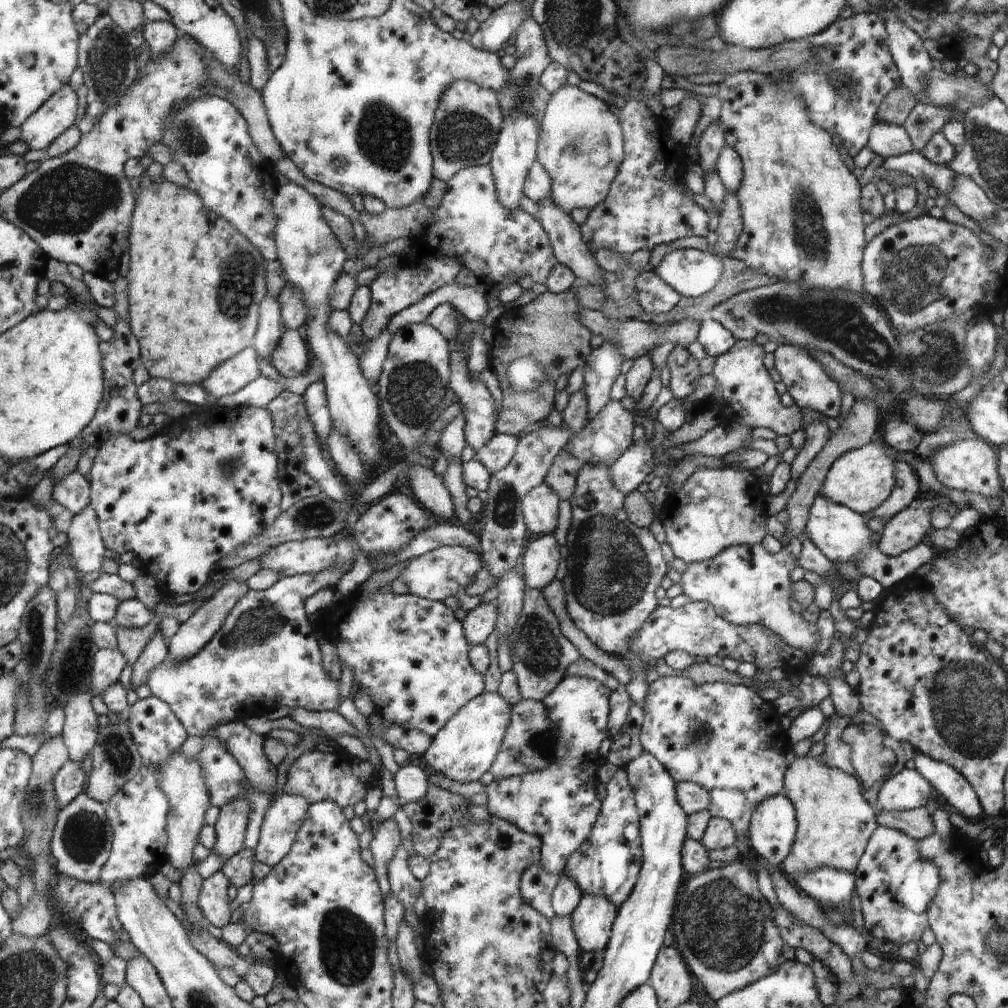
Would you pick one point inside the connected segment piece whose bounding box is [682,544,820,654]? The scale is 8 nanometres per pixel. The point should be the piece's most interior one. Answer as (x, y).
(746, 585)

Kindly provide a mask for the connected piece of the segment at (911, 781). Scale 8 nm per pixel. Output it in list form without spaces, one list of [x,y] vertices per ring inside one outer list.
[[[904,768],[883,784],[872,806],[876,813],[914,810],[930,802],[931,790],[930,782],[916,769]]]

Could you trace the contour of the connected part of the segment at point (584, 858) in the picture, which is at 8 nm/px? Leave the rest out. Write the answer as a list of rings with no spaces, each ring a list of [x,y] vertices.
[[[626,769],[619,770],[603,788],[604,816],[600,816],[600,824],[596,824],[596,832],[592,840],[582,844],[572,856],[572,864],[568,864],[568,876],[571,876],[584,895],[606,897],[616,906],[622,906],[631,896],[637,883],[642,866],[639,814],[635,803],[633,788],[628,782]]]

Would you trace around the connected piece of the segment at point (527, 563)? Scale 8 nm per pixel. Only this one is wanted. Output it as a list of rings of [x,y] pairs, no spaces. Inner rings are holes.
[[[553,533],[532,540],[523,552],[522,566],[525,584],[531,589],[547,587],[556,576],[556,568],[560,564],[558,542]]]

